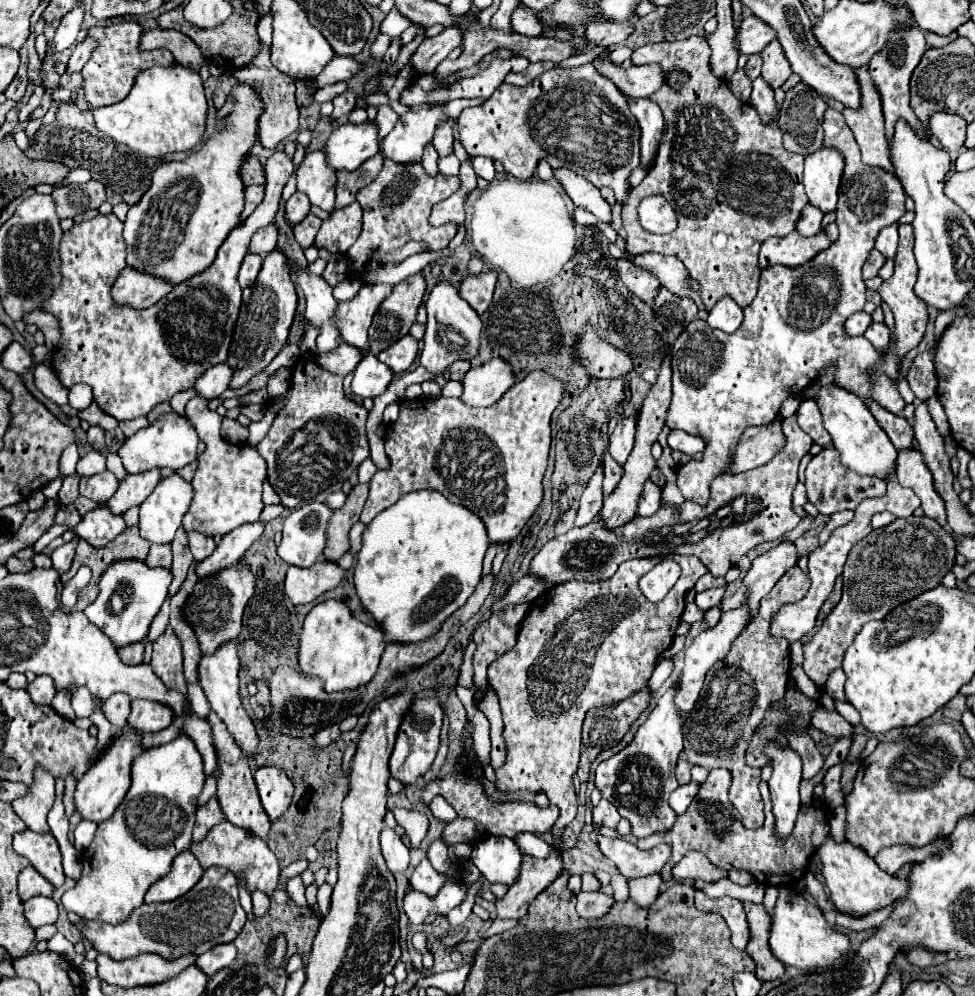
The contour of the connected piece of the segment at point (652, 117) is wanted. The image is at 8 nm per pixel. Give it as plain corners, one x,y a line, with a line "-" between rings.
630,99
630,111
638,119
640,125
640,165
646,169
652,169
652,161
656,157
658,143
662,139
664,131
664,117
660,107
648,99

